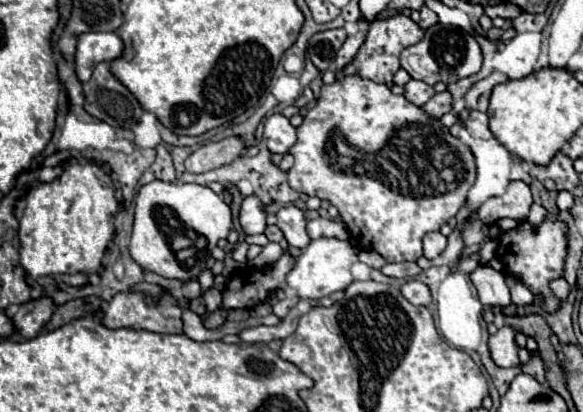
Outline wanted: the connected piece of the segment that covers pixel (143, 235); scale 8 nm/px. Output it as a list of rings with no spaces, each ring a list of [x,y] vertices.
[[[149,182],[141,186],[135,200],[135,224],[129,242],[131,258],[145,270],[181,282],[195,280],[211,250],[231,232],[229,206],[207,186],[183,182]]]

